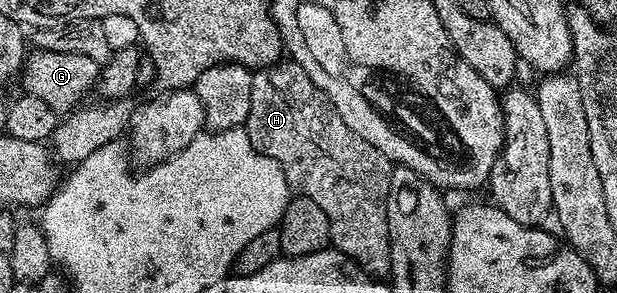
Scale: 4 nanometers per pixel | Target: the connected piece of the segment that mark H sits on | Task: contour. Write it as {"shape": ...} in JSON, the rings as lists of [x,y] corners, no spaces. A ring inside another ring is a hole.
{"shape":[[[283,58],[278,64],[252,71],[249,118],[245,127],[255,149],[273,158],[281,166],[285,178],[291,176],[291,180],[299,184],[298,195],[308,196],[325,210],[325,218],[329,218],[330,247],[339,252],[343,248],[371,248],[371,244],[379,244],[379,236],[383,236],[383,244],[389,244],[386,199],[392,161],[341,122],[337,110],[327,101],[327,95],[294,60]]]}

